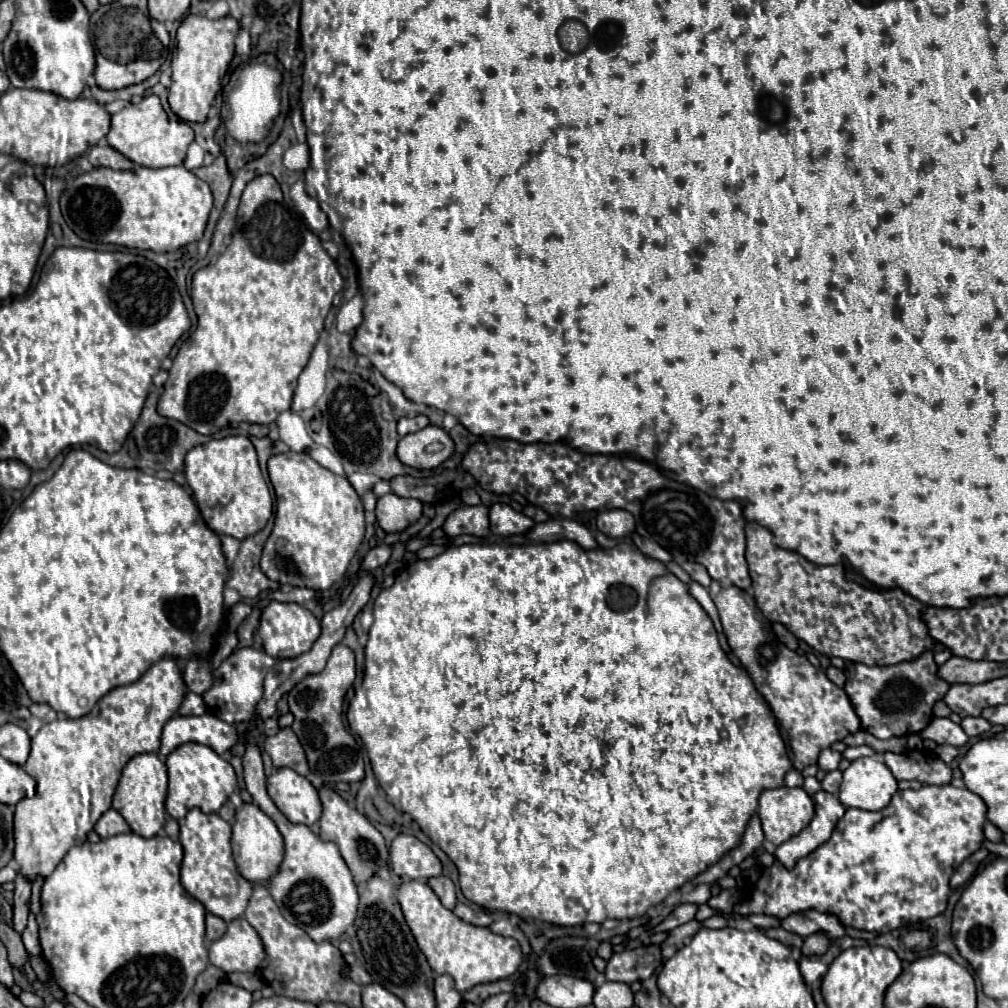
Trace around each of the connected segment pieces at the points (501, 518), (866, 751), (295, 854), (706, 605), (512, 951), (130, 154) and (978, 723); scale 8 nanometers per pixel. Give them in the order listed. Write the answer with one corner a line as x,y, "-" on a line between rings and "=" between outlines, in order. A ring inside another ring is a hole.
495,503
489,509
491,519
491,533
495,535
515,535
529,531
535,523
531,517
511,509
507,503
=
847,747
845,751
843,751
843,757
847,759
847,761
855,761
855,759
859,759
859,757
873,757
875,755
875,751
871,749
871,747
=
253,719
251,729
247,733
247,751
243,755
243,777
245,777
247,791
253,797
253,803
267,817
273,819
273,823
277,825
277,829
285,841
285,859
281,863
279,873
271,877
269,893
271,893
273,901
277,903
281,915
289,923
301,927
313,941
317,941
317,943
335,941
345,933
345,929
357,917
357,903
359,903
357,885
355,885
353,875
351,875
349,867
345,865
337,845
333,845
331,841
321,841
307,825
291,823
267,795
263,761
261,761
261,753
257,747
259,735
261,735
261,729
257,729
255,719
=
691,581
688,585
691,595
695,597
695,599
697,599
697,601
700,603
700,605
704,608
704,610
713,621
717,633
722,633
722,624
720,621
720,617
715,604
713,603
713,600
708,593
708,590
696,581
=
425,881
403,883
399,887
397,901
431,969
439,975
441,973
451,975
455,979
457,991
461,993
481,983
509,979
511,975
517,973
519,965
523,963
523,953
515,939
501,937
501,935
495,935
487,927
475,927
475,925
461,921
453,911
441,905
439,897
433,893
433,889
429,889
=
147,95
135,105
127,105
119,113
111,115
111,129
107,133
107,141
113,149
123,153
137,165
143,167
173,167
181,165
187,153
189,143
193,143
193,129
185,121
177,121
175,125
169,121
169,115
161,107
157,95
=
965,717
961,721
961,727
963,731
969,735
969,737
977,737
981,733
987,733
991,729
991,725
983,719
983,717

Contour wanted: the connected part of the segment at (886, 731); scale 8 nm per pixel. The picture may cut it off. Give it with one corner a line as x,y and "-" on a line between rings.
931,651
923,653
917,661
889,667
867,667
861,663
847,665
845,693
861,719
861,727
879,739
911,735
925,729
933,717
933,705
941,701
951,687
937,675
937,669

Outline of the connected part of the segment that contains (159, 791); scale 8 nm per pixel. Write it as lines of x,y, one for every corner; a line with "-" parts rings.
141,753
135,755
125,765
113,795
113,809
123,815
133,833
141,837
155,837
165,825
165,795
167,795
165,763
155,753

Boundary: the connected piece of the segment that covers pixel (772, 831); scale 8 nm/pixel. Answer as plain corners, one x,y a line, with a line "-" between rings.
767,789
759,797
759,819
765,839
781,845
809,825
815,815
813,799
801,789

